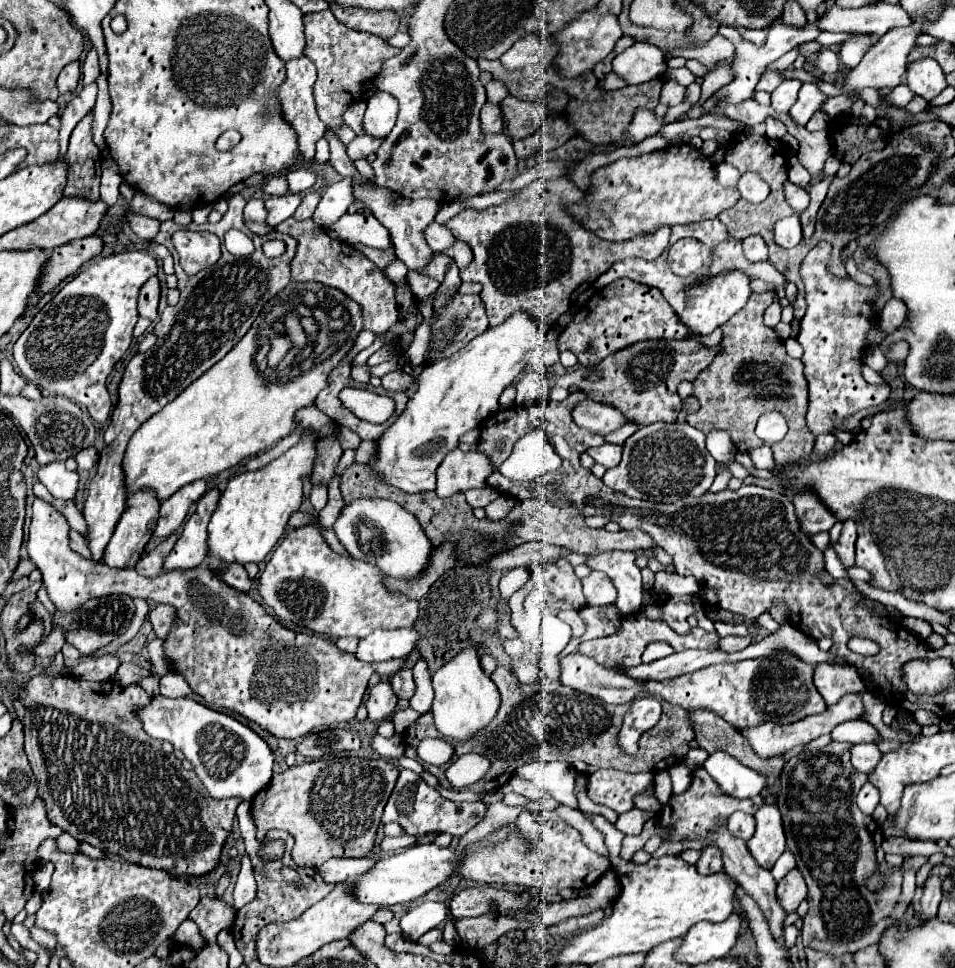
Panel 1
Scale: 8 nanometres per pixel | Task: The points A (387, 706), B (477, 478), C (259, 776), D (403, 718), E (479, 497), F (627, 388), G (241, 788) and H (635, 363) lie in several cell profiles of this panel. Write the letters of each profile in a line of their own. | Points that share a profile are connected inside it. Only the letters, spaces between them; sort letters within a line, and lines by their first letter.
A
B
C G
D
E
F H

